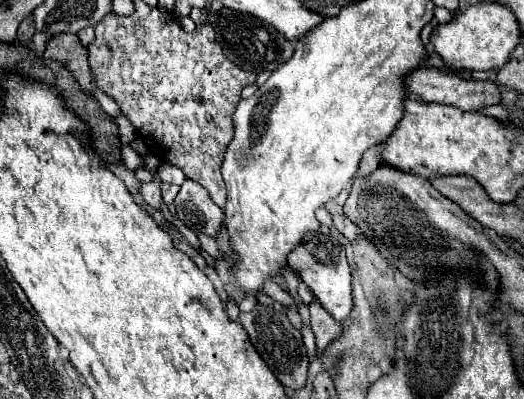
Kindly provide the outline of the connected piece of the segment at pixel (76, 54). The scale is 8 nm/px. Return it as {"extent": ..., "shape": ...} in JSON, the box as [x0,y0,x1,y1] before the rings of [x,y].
{"extent":[45,35,91,93],"shape":[[[55,35],[55,39],[49,39],[45,49],[45,59],[61,61],[77,79],[83,91],[91,93],[91,73],[87,63],[87,49],[79,43],[77,35]]]}

